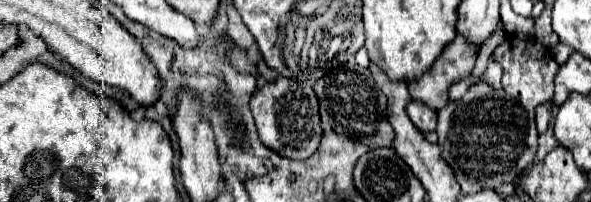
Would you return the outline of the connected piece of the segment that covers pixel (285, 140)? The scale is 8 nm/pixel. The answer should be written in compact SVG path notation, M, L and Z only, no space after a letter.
M284 76L280 78L282 80L266 82L262 88L254 92L250 100L250 110L256 120L256 128L262 144L266 144L270 150L278 152L284 158L304 160L316 152L322 136L318 100L310 82L300 82L292 78L288 80Z

